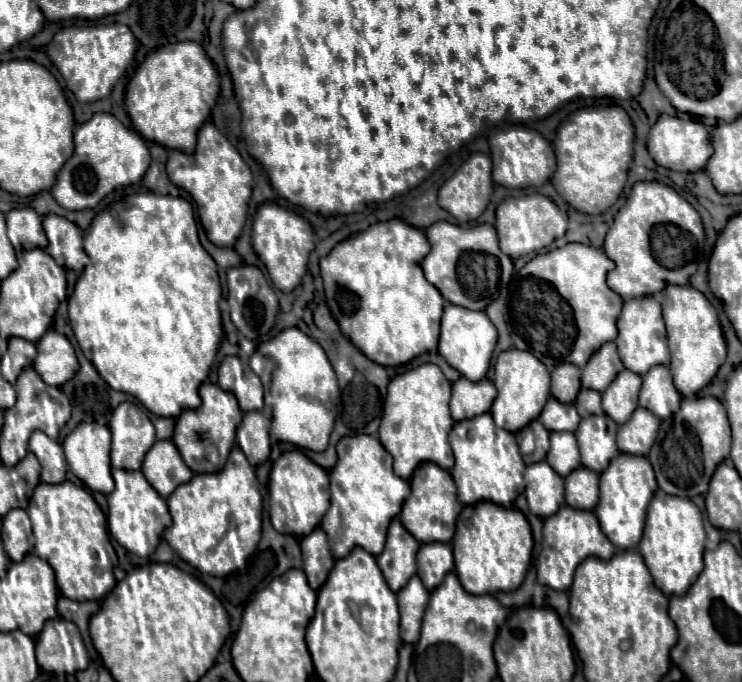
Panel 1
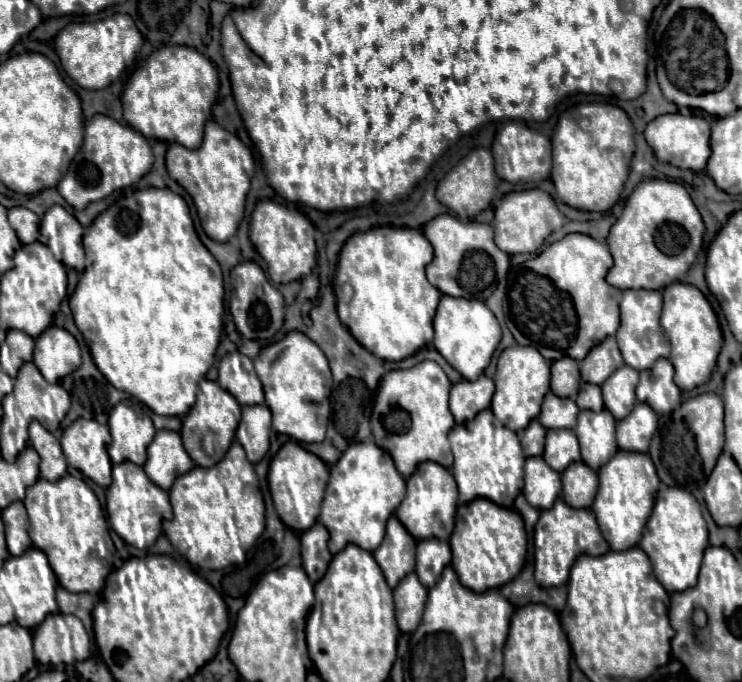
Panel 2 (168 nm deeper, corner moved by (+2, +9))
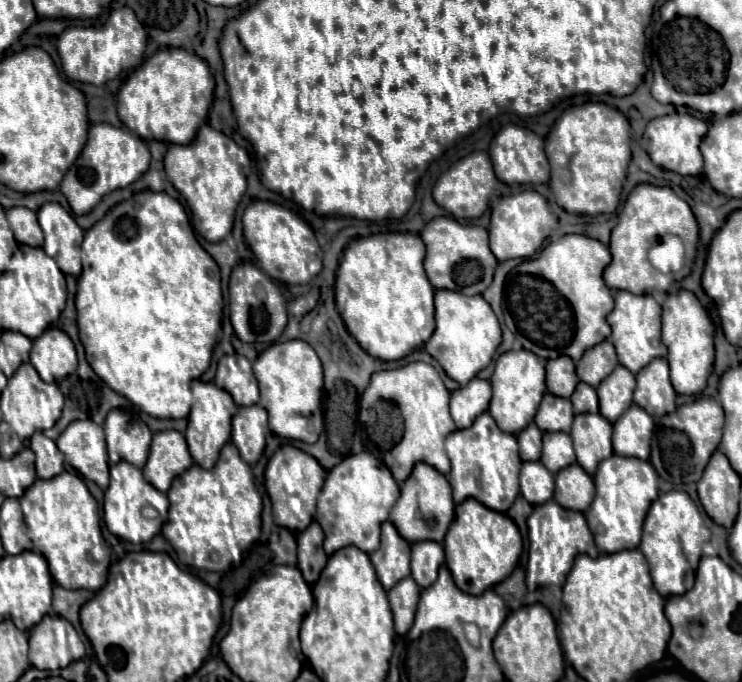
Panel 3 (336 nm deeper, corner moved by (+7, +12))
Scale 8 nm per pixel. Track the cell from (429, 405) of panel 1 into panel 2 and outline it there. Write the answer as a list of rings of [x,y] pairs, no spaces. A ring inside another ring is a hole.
[[[421,361],[419,365],[411,369],[395,369],[389,371],[379,385],[377,399],[375,399],[375,417],[373,417],[373,437],[375,443],[393,455],[397,471],[407,479],[415,467],[423,461],[433,461],[449,469],[453,465],[453,455],[449,451],[447,435],[451,427],[455,425],[453,415],[449,411],[449,389],[451,383],[445,375],[445,371],[435,361]],[[389,407],[401,407],[411,415],[411,429],[403,435],[391,435],[381,425],[381,415],[389,411]]]

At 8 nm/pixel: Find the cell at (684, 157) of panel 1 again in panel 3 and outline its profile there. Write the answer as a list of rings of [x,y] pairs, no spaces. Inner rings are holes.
[[[670,114],[660,116],[648,122],[644,130],[644,148],[650,156],[650,160],[666,170],[678,172],[682,176],[696,176],[702,172],[702,156],[700,156],[700,140],[704,138],[708,130],[708,124],[700,118],[694,118],[690,114]]]

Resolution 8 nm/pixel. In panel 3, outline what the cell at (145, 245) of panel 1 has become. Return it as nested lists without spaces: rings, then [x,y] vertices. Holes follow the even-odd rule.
[[[142,190],[136,192],[132,198],[116,204],[106,212],[102,220],[98,220],[90,230],[84,234],[82,242],[82,274],[78,278],[78,292],[76,292],[76,312],[78,312],[78,330],[80,340],[86,350],[86,360],[92,366],[92,370],[118,394],[126,396],[132,404],[136,404],[140,410],[154,418],[186,418],[192,406],[192,392],[190,384],[192,380],[200,378],[200,374],[206,372],[212,358],[212,348],[216,344],[216,336],[220,332],[220,320],[222,320],[222,288],[220,288],[220,270],[218,264],[212,260],[212,256],[198,244],[188,214],[182,208],[178,200],[168,196],[166,192],[152,192]]]

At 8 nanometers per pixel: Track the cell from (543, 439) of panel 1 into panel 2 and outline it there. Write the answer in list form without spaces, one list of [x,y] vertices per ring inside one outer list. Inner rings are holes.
[[[533,419],[533,423],[529,423],[529,427],[519,433],[519,439],[521,439],[521,445],[523,445],[525,457],[543,455],[545,429],[543,429],[543,425],[537,419]]]

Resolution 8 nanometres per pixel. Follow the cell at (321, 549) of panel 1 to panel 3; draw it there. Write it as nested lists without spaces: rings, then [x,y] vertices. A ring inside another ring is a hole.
[[[312,522],[298,534],[298,568],[308,584],[314,584],[328,560],[324,548],[324,532],[318,522]]]

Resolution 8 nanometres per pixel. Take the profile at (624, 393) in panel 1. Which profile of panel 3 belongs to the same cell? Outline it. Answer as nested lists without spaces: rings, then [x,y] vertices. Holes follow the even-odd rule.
[[[616,366],[614,372],[606,376],[596,388],[600,400],[600,414],[606,420],[616,422],[618,416],[632,404],[634,388],[636,388],[634,374],[624,366]]]

